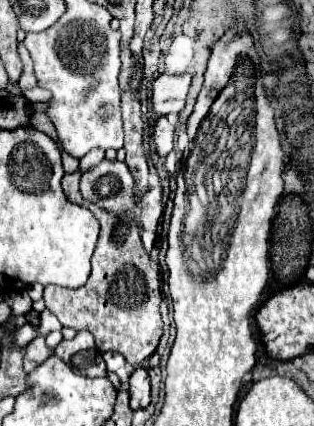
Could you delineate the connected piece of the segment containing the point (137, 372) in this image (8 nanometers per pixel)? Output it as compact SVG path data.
M135 368L129 376L129 394L131 394L131 408L147 408L151 402L149 394L149 374L145 368Z

